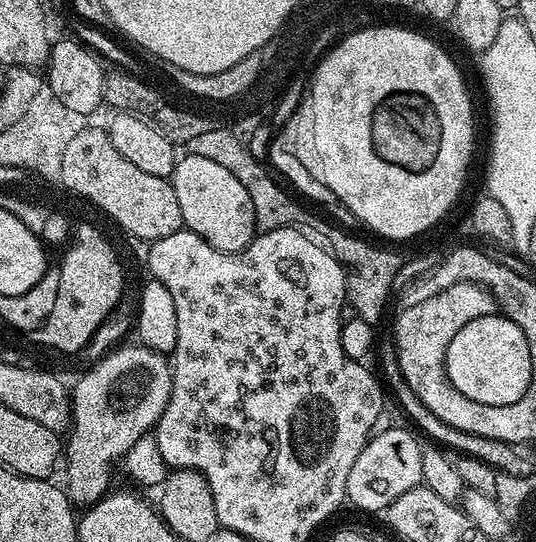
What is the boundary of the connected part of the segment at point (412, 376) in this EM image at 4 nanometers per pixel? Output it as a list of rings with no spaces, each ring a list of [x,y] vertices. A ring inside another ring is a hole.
[[[472,282],[456,283],[455,286],[442,290],[440,294],[429,296],[425,302],[403,307],[392,333],[392,339],[396,343],[397,364],[409,389],[436,418],[464,433],[466,428],[470,428],[472,408],[482,408],[482,402],[465,397],[452,385],[447,376],[447,350],[453,338],[456,338],[456,334],[468,322],[486,316],[486,304],[482,304],[482,296],[487,296],[488,293],[489,289]]]

